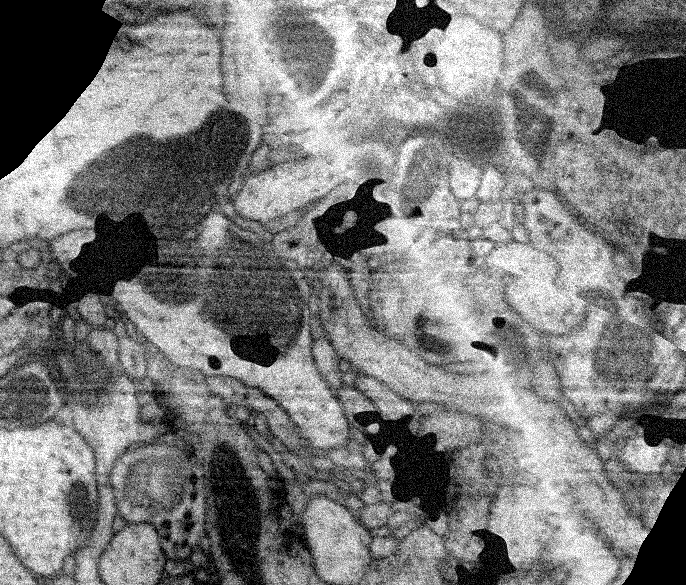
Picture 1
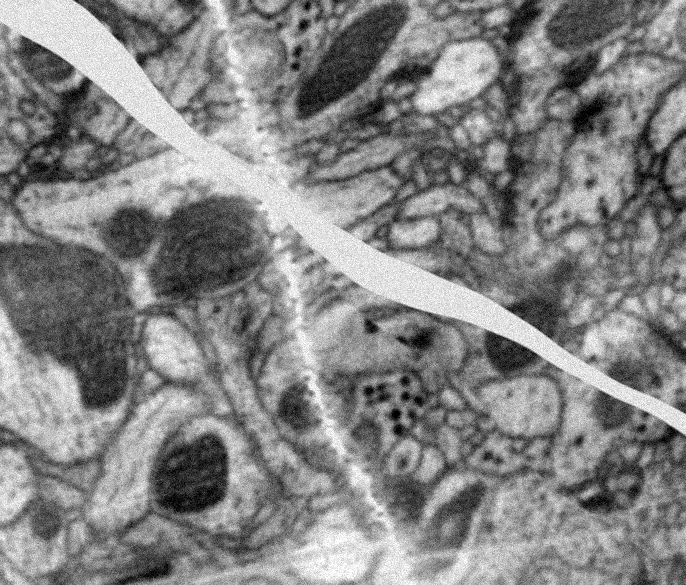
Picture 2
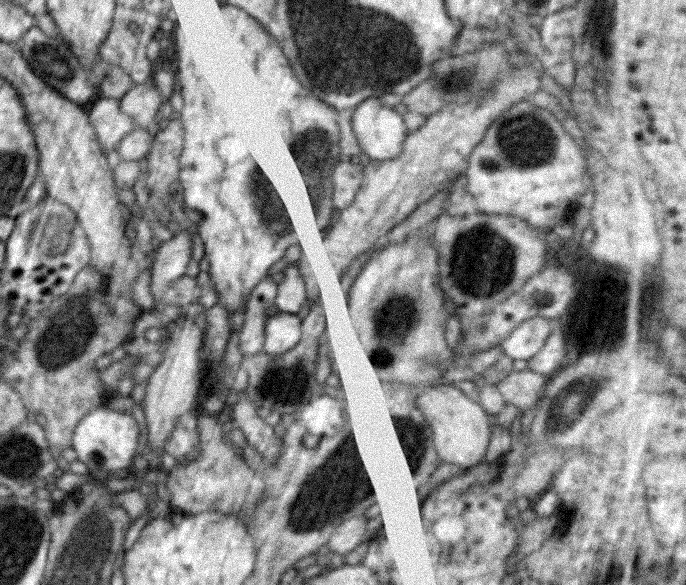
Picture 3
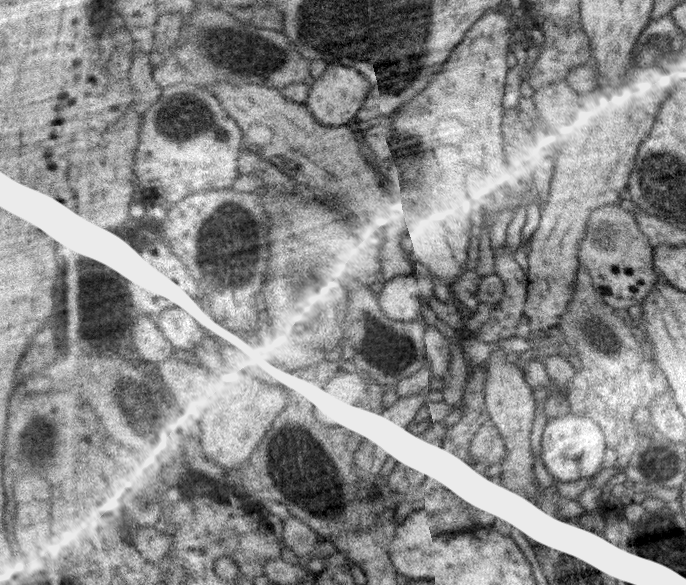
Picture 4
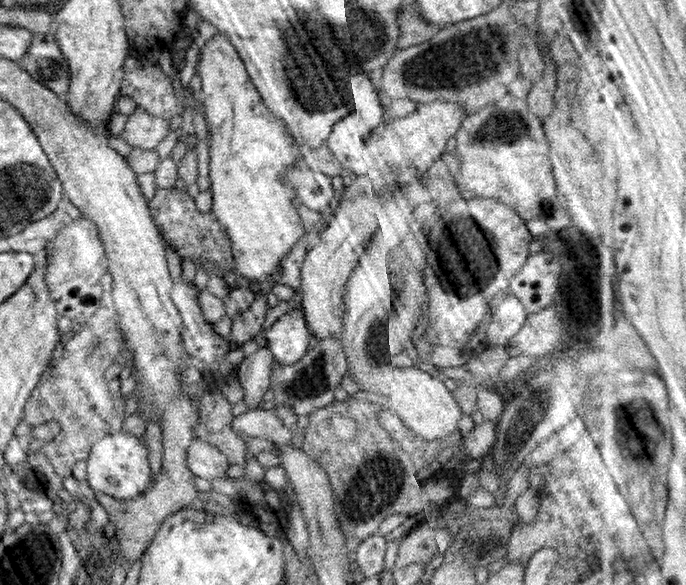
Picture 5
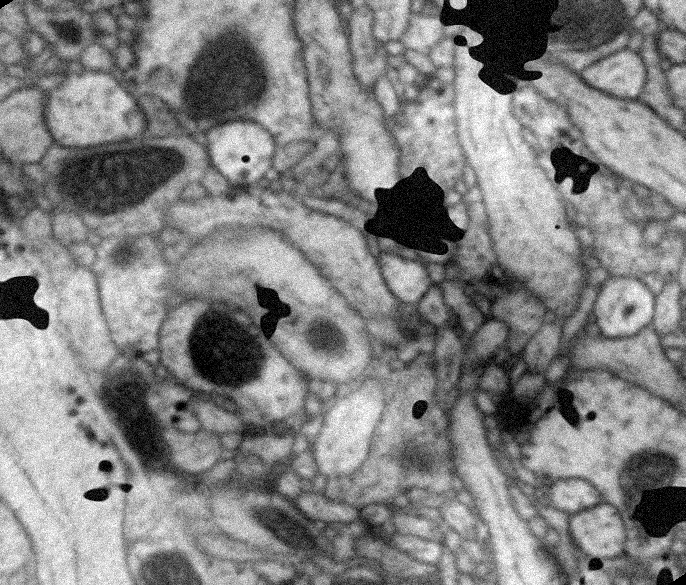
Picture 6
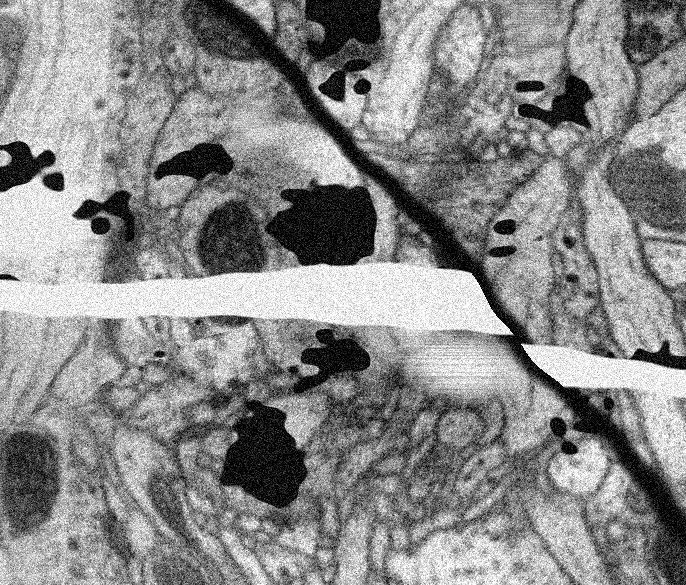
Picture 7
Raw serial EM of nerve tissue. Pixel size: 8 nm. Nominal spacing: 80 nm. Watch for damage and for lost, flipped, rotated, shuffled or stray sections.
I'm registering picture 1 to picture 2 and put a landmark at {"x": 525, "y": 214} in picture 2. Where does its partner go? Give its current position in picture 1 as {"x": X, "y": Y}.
{"x": 465, "y": 462}

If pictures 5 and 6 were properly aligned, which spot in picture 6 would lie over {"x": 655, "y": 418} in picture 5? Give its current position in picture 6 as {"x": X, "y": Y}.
{"x": 152, "y": 582}

